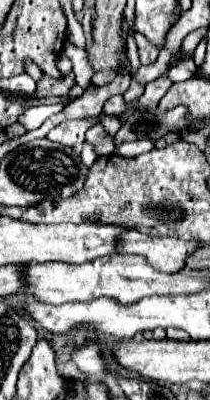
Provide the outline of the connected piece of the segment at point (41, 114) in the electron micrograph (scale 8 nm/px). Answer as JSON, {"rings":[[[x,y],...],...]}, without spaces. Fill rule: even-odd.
{"rings":[[[38,105],[38,107],[30,107],[26,109],[26,113],[20,117],[20,123],[32,131],[38,129],[46,119],[50,119],[52,115],[58,115],[64,109],[64,105]]]}

